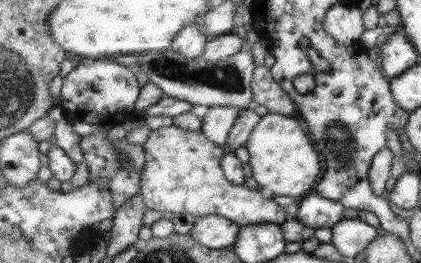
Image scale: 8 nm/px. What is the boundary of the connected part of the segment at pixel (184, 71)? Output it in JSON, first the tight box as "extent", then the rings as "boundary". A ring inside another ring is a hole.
{"extent":[135,39,257,108],"boundary":[[[245,39],[245,45],[238,54],[217,62],[209,62],[205,56],[197,59],[185,57],[172,48],[165,51],[147,51],[135,53],[141,69],[137,71],[145,82],[151,82],[161,87],[166,96],[188,101],[193,105],[205,105],[208,108],[223,105],[223,107],[252,107],[254,95],[252,79],[257,68],[251,51],[252,43]]]}

